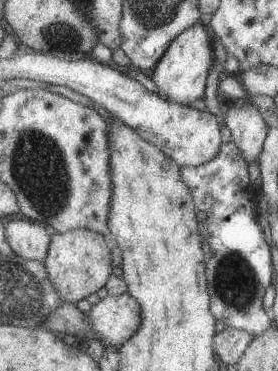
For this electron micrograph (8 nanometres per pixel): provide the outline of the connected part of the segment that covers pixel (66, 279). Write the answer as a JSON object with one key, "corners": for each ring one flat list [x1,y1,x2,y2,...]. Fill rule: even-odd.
{"corners":[[87,229,66,230,51,235,43,264,48,279,64,302,76,304,79,299,98,291,106,283,113,268,110,243,108,237]]}

